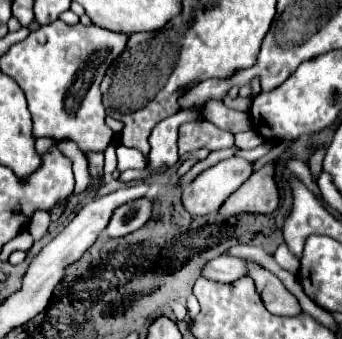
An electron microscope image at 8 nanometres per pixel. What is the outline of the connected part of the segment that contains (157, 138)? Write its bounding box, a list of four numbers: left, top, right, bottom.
[148,111,192,169]

